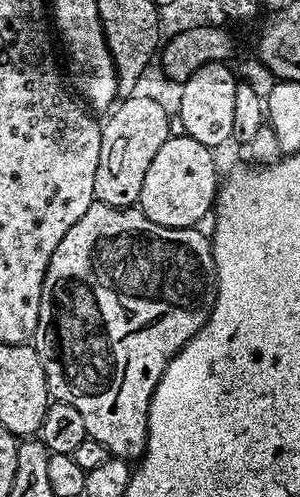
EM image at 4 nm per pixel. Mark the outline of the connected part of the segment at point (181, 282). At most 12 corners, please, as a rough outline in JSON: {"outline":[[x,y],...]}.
{"outline":[[95,202],[32,346],[111,456],[218,296],[214,245]]}

